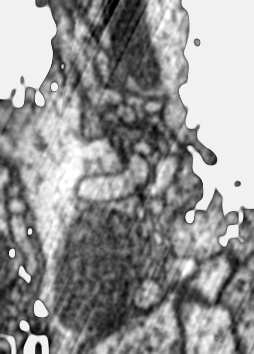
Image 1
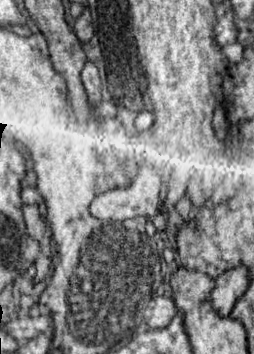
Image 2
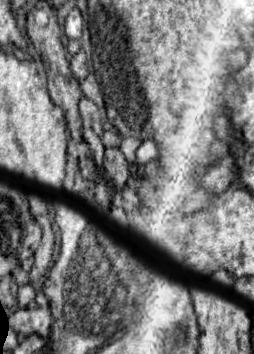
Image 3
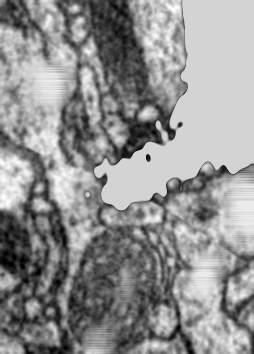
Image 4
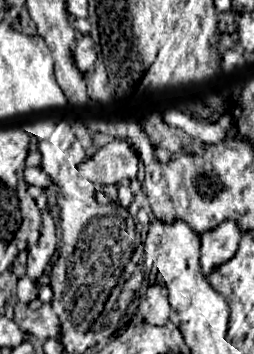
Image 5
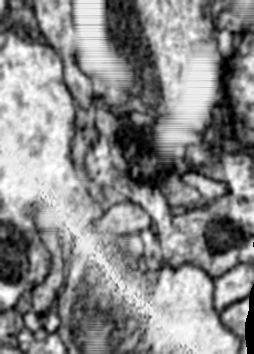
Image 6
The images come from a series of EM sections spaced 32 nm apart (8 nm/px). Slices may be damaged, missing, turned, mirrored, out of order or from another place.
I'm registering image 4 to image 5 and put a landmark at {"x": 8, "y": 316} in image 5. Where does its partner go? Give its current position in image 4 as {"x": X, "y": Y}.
{"x": 15, "y": 331}

